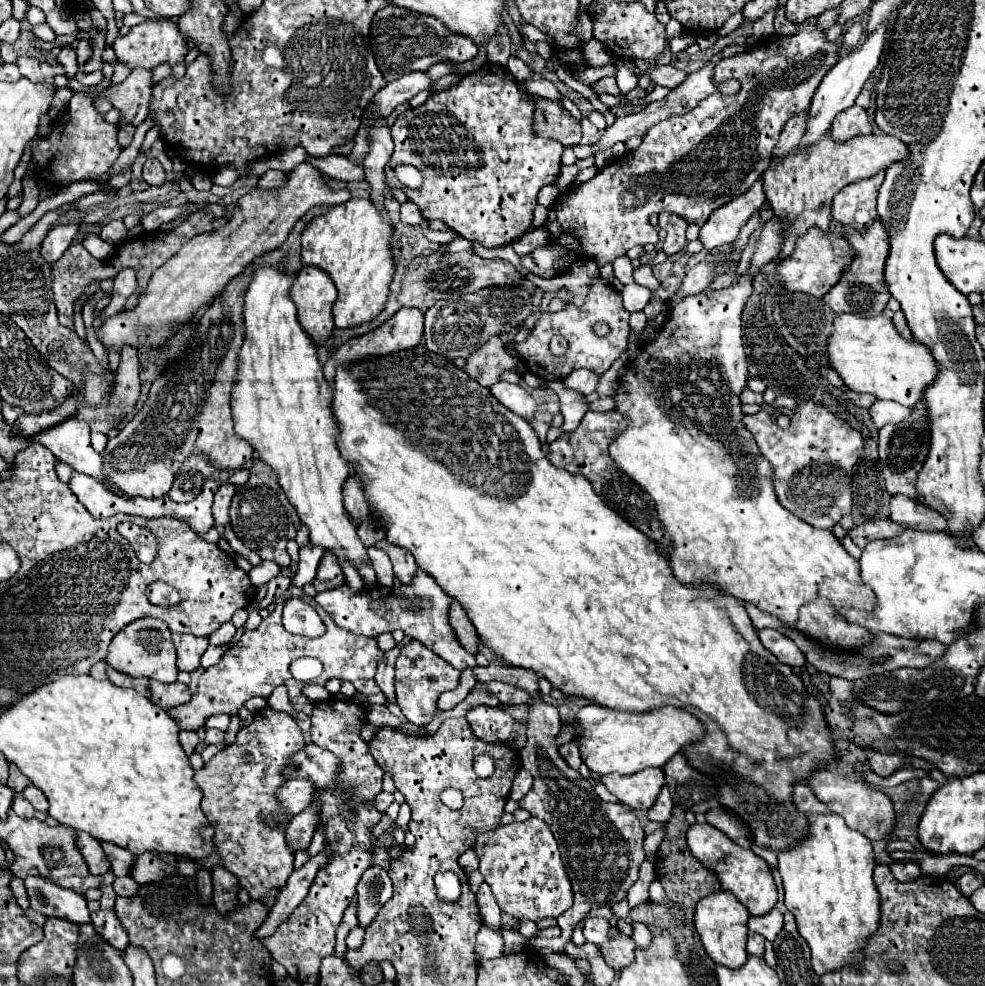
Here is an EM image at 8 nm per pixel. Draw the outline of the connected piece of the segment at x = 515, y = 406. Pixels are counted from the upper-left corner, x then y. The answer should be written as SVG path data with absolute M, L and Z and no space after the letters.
M496 382L490 392L496 396L496 400L500 404L504 404L508 410L516 412L518 416L526 418L526 420L532 420L536 416L536 402L534 398L530 396L528 390L524 390L522 386L518 384L510 384L510 382Z

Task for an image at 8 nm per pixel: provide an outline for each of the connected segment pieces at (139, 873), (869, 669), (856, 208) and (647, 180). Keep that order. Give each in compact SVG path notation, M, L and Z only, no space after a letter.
M144 852L136 856L130 868L130 878L134 878L138 884L146 884L164 878L164 874L174 874L174 872L178 872L178 860L174 854Z
M744 604L746 606L746 612L748 616L752 618L752 624L756 630L764 630L764 628L774 628L782 634L786 634L790 640L796 642L796 646L804 652L806 660L820 672L826 672L830 676L840 676L840 678L846 678L846 680L858 680L858 678L864 678L864 676L872 676L872 674L884 674L884 672L890 672L890 670L896 670L896 668L902 668L902 666L910 666L910 668L922 668L934 660L938 660L946 646L938 640L910 640L910 638L900 638L900 636L892 636L892 634L884 634L884 632L878 632L876 636L872 636L872 640L868 644L864 644L862 648L856 648L856 650L846 650L846 648L838 648L838 646L830 646L830 644L824 644L820 640L814 640L790 626L786 626L780 618L768 614L768 612L762 612L760 608L756 608L754 604Z
M880 170L868 180L858 180L848 186L844 186L836 196L832 204L832 218L842 224L850 224L856 230L870 228L870 222L874 222L876 214L876 196L878 188L884 182L884 172Z
M812 16L802 24L796 24L798 32L792 36L774 34L766 38L766 44L770 46L754 46L742 54L722 58L716 64L716 82L736 78L742 84L742 90L736 96L712 94L698 102L692 112L658 122L648 130L642 144L634 152L628 152L622 160L616 158L606 164L592 180L580 184L574 192L568 192L566 198L562 196L562 202L556 200L550 206L546 222L552 240L562 244L574 258L586 254L600 262L612 262L636 244L658 243L658 231L649 222L650 214L666 210L682 216L688 224L702 226L716 208L728 204L738 194L744 194L770 164L772 148L776 146L786 120L798 114L798 110L806 110L810 106L820 80L840 58L842 44L838 40L830 42L816 20L818 16Z

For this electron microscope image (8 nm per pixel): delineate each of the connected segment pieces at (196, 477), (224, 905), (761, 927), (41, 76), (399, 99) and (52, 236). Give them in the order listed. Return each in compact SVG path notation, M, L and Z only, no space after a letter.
M180 472L174 480L174 486L170 488L168 496L174 500L174 502L186 502L186 500L194 500L196 494L200 494L202 490L202 484L204 484L204 478L200 472Z
M214 866L212 868L212 882L214 882L214 904L218 908L220 914L230 912L238 902L236 902L236 894L240 890L238 880L234 878L234 874L230 874L228 870L224 870L222 866Z
M770 910L764 916L750 916L750 920L748 920L748 928L752 932L764 936L766 940L774 940L780 934L782 926L784 926L784 920L778 910Z
M20 56L16 64L20 68L20 74L26 76L26 78L30 78L32 82L40 80L40 82L50 82L52 84L52 78L56 74L65 74L65 69L62 65L46 64L46 62L40 62L38 58L32 58L32 56Z
M422 70L418 72L408 72L404 74L402 78L394 80L394 82L388 82L386 88L382 88L372 102L378 102L378 106L382 106L382 114L390 116L390 112L398 106L398 104L404 104L408 102L410 98L414 98L418 92L422 90L428 90L432 84L430 76Z
M66 224L66 226L54 226L48 236L42 242L42 256L48 262L56 262L66 248L72 244L72 240L78 234L78 226L76 224Z

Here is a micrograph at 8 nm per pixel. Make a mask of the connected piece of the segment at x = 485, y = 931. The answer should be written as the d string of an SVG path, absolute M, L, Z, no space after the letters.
M482 926L480 932L476 934L476 958L478 962L486 962L492 958L498 958L502 954L502 936L494 930L490 930L488 926Z

